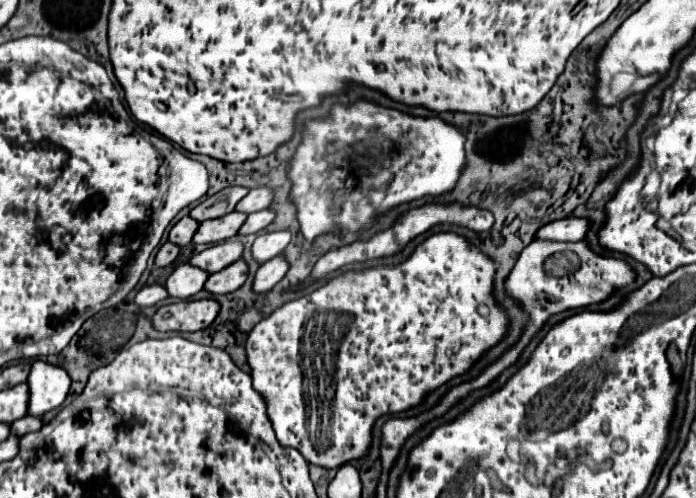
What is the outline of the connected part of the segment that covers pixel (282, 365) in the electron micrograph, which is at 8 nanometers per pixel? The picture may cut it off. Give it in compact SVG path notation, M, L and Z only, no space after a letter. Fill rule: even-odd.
M436 232L436 234L428 236L422 244L418 244L416 250L400 264L384 264L384 266L376 266L376 268L366 268L362 272L340 274L340 276L328 280L326 284L318 286L314 292L286 302L280 308L276 308L270 316L262 318L248 334L246 358L248 358L248 366L252 370L250 376L254 380L254 390L260 392L266 400L268 418L272 422L272 428L276 432L280 446L296 448L306 458L306 462L310 462L314 466L322 466L326 470L336 470L350 460L360 460L360 458L368 456L370 446L372 446L374 420L378 420L384 414L400 414L400 412L420 406L428 392L440 388L442 384L450 382L456 376L466 374L474 362L478 362L490 348L494 348L498 342L502 342L502 338L508 332L510 320L508 320L506 310L494 300L494 294L492 294L496 270L498 270L496 262L490 256L486 256L484 252L476 250L464 236L460 236L456 232ZM480 304L486 304L490 308L488 316L478 314Z

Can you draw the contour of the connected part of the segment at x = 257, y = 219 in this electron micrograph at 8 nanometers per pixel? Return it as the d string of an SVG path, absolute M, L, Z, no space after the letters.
M266 208L266 210L260 210L260 212L252 212L248 216L248 220L244 222L244 226L240 228L240 234L256 234L260 230L264 230L268 224L272 224L276 212Z

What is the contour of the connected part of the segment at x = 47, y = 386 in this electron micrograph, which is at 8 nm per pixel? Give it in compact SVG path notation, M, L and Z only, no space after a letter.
M36 360L28 376L28 386L30 386L28 414L42 416L58 408L70 392L70 382L72 380L62 366Z

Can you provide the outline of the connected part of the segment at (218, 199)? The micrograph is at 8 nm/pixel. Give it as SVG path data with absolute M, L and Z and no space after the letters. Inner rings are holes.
M232 186L232 188L224 188L214 196L208 196L204 202L200 202L196 208L192 208L190 216L198 218L198 222L204 220L212 220L212 218L220 218L228 212L232 212L236 208L236 204L248 194L248 188L240 188L240 186Z

